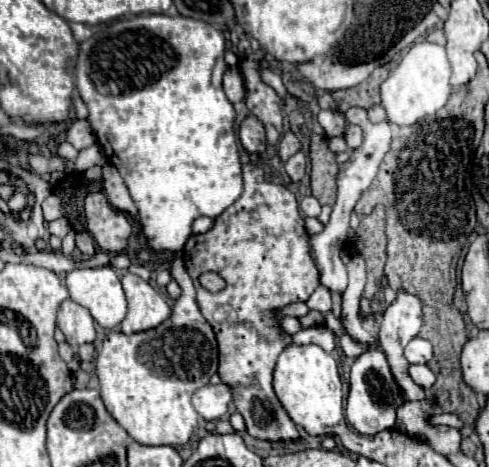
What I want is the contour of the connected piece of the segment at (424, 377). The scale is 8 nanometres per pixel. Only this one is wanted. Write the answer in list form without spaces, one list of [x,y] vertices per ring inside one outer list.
[[[410,365],[408,373],[410,373],[410,377],[412,377],[418,385],[422,385],[424,389],[430,389],[430,387],[432,387],[432,383],[436,381],[434,373],[432,373],[426,365]]]

